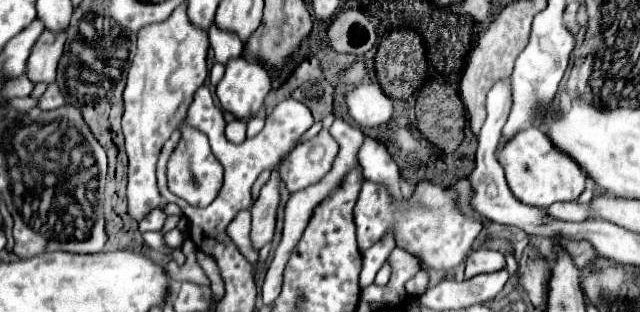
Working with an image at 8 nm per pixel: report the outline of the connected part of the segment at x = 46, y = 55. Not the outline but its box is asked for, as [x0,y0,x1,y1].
[26,31,66,85]

